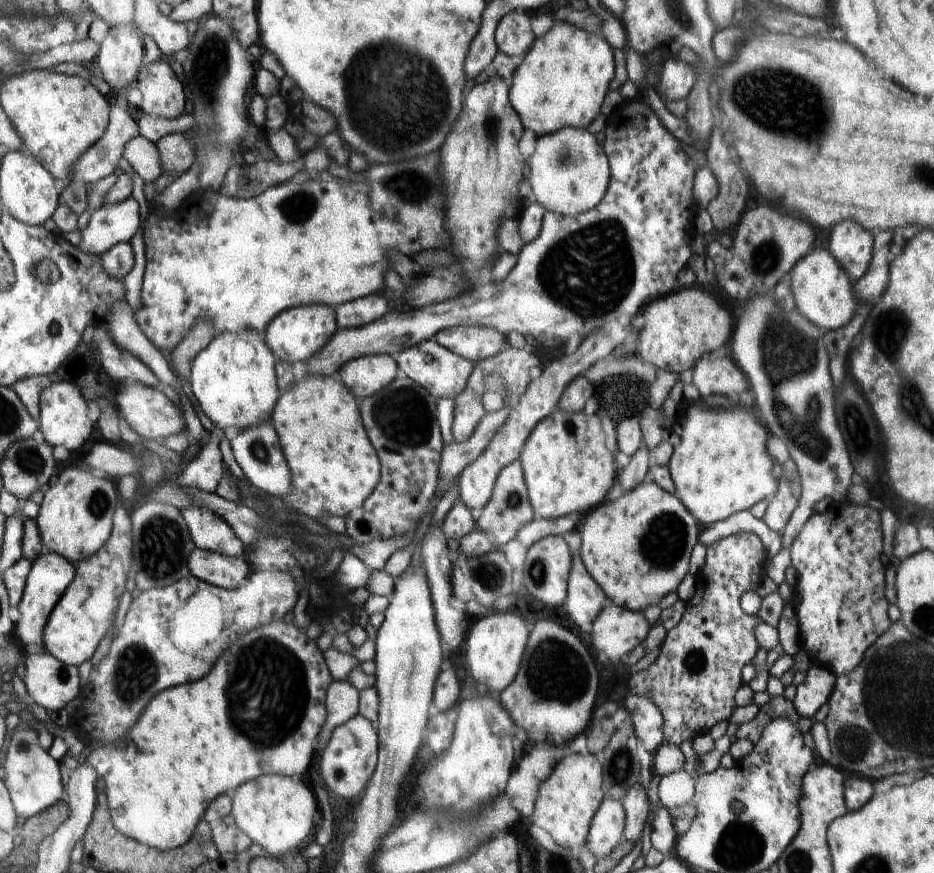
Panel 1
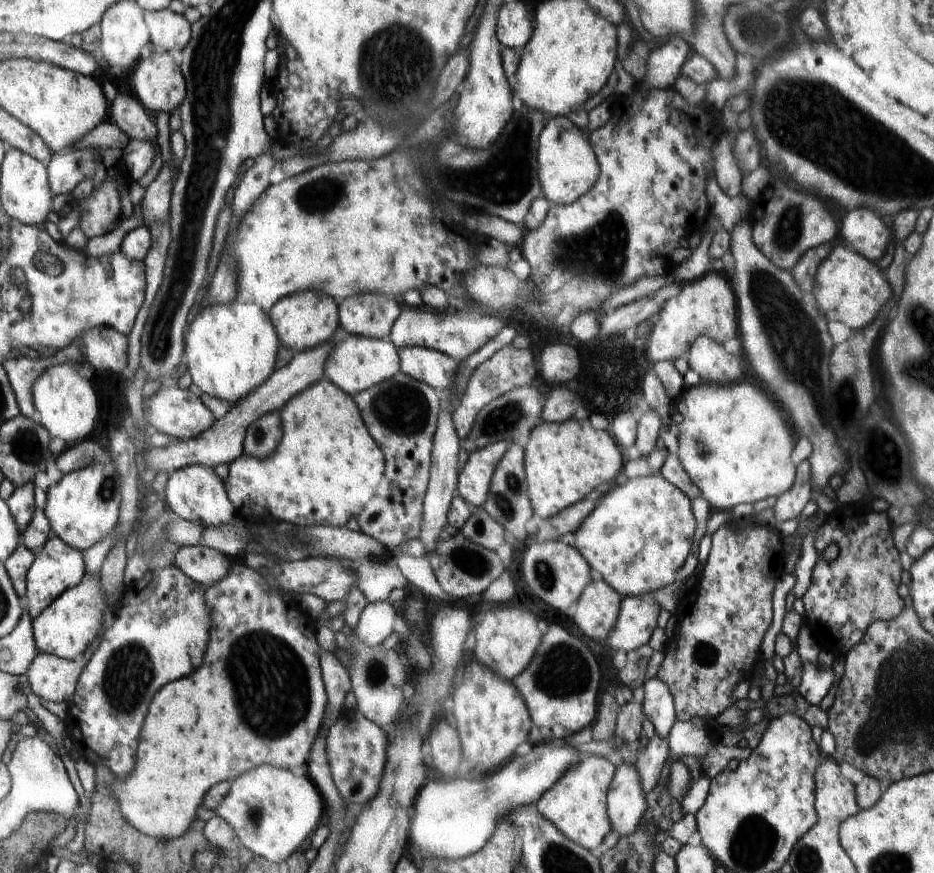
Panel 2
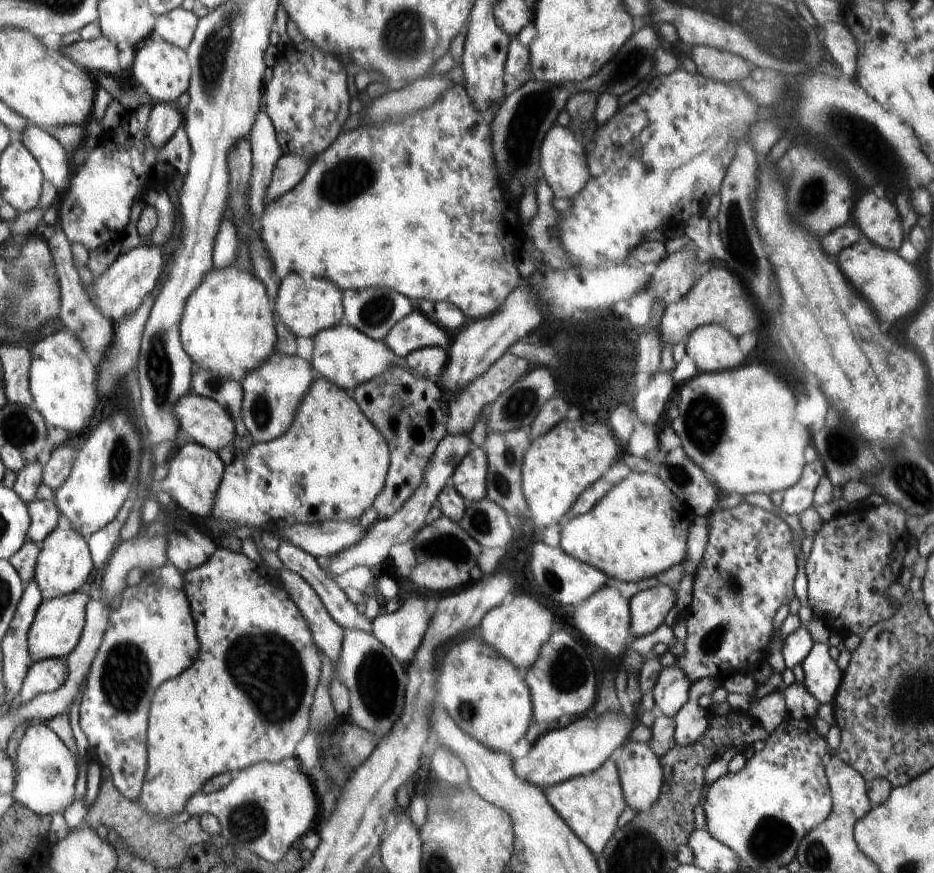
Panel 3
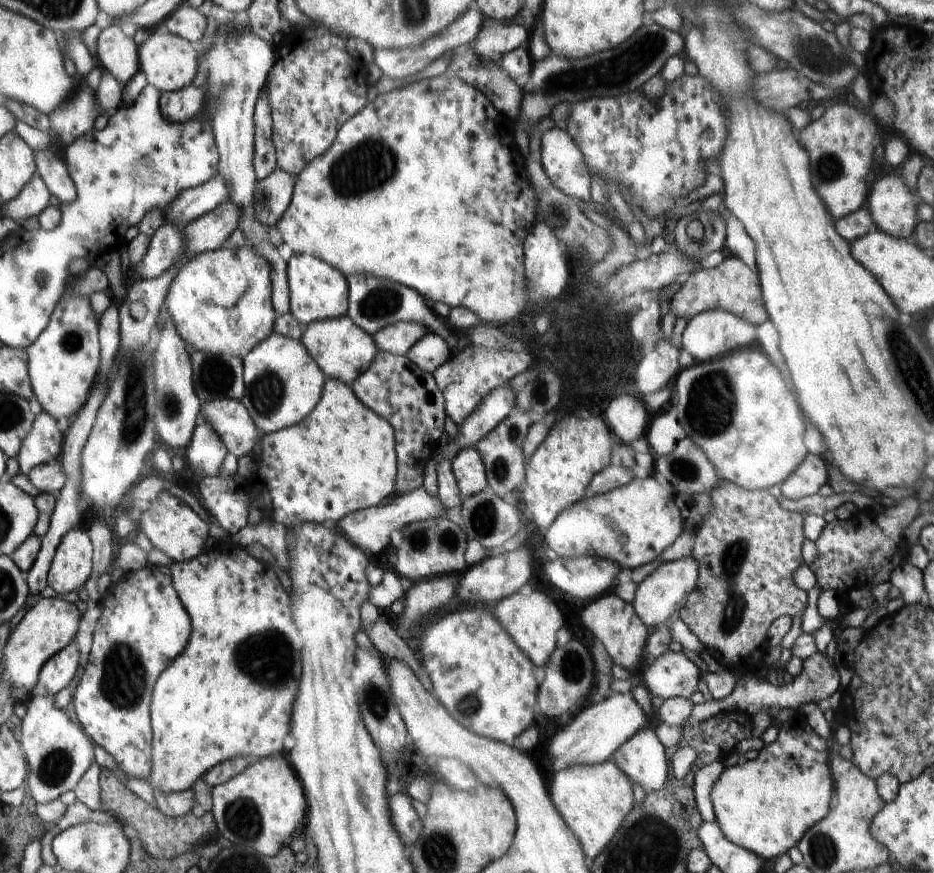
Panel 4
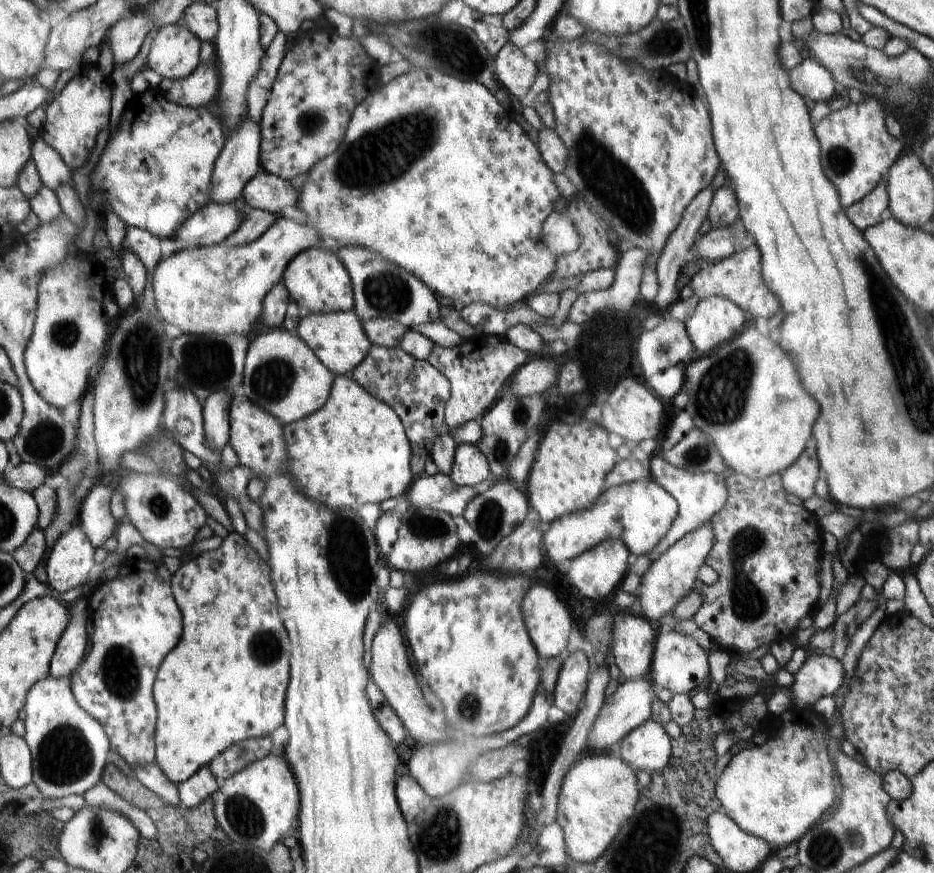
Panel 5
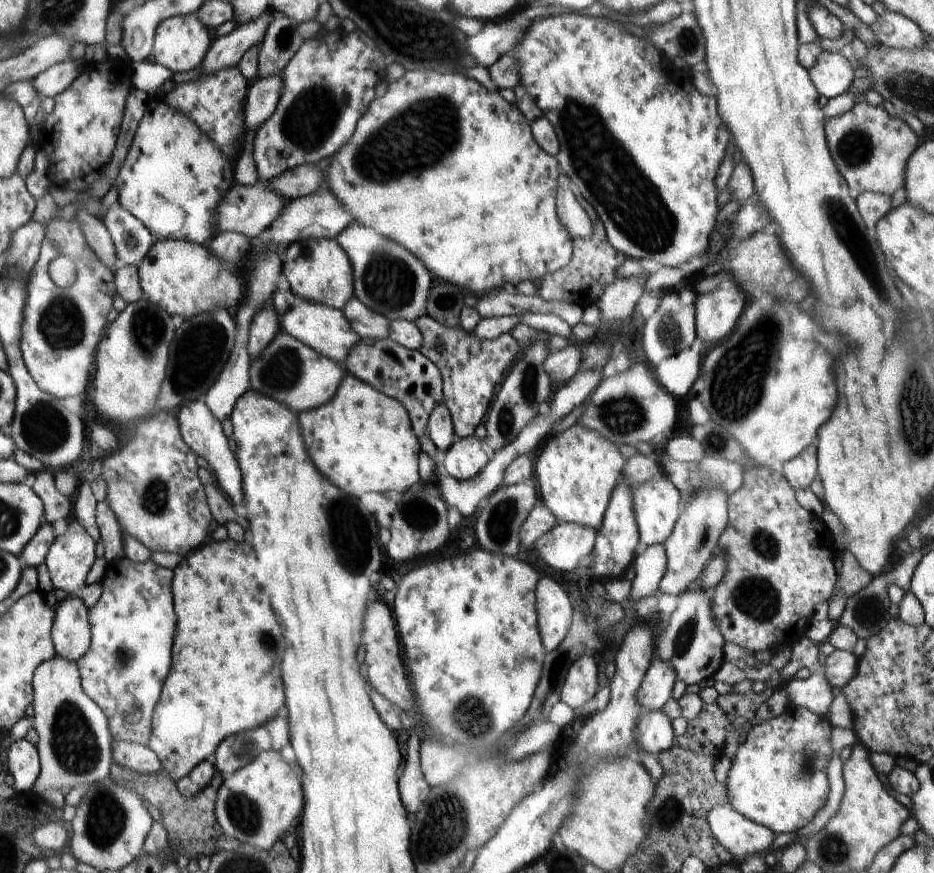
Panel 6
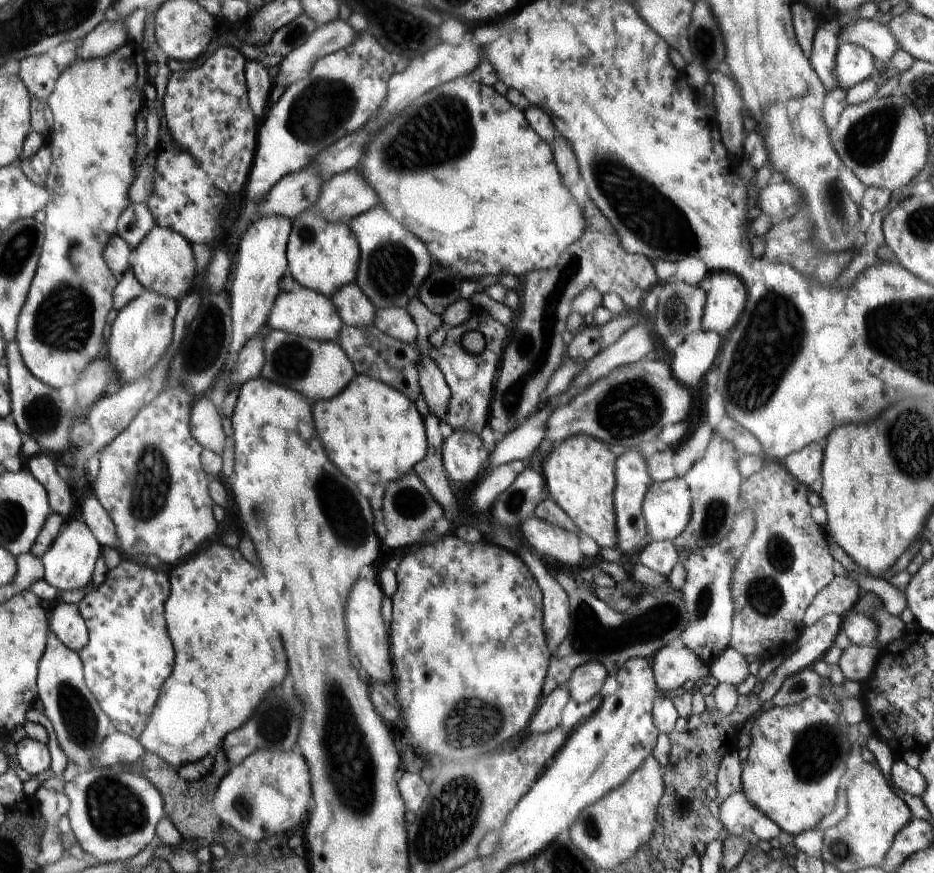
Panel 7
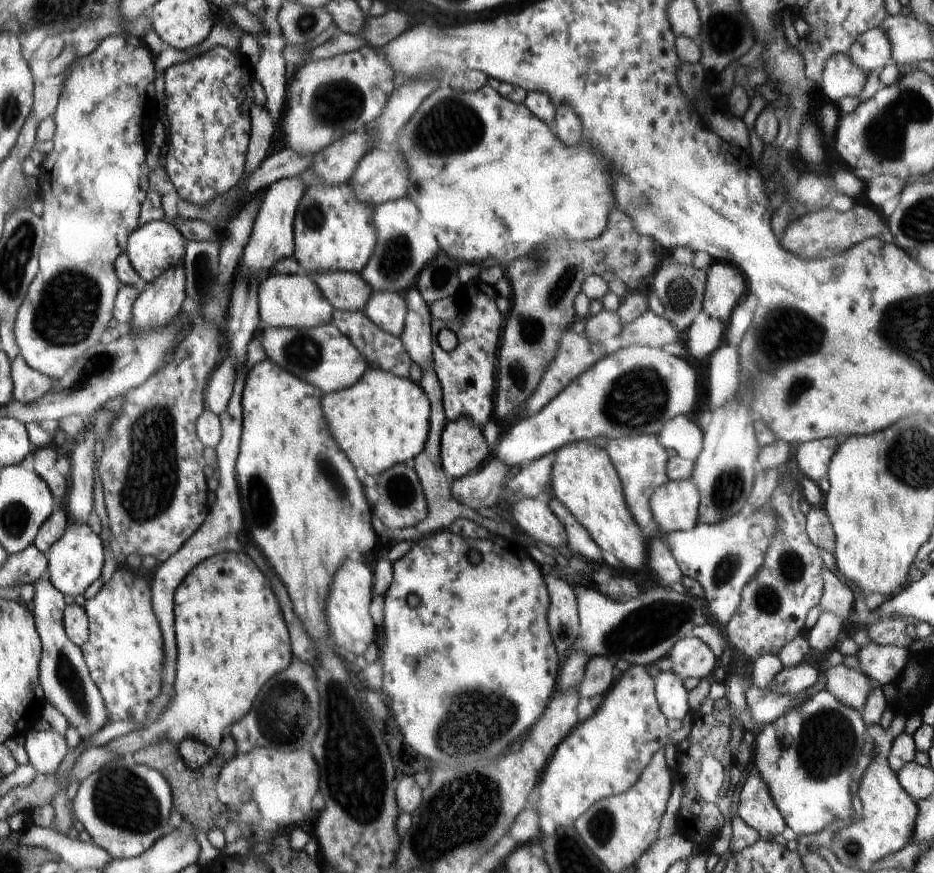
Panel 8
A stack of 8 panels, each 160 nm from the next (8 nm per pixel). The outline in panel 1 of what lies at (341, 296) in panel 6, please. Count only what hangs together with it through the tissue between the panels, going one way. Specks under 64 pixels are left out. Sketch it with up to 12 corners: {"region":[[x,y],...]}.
{"region":[[326,306],[291,308],[262,338],[277,360],[306,364],[336,333]]}

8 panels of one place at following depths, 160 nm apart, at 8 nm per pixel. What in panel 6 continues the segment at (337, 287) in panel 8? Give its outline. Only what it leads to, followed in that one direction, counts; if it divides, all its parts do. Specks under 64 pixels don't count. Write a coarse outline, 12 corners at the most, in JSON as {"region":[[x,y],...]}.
{"region":[[353,296],[342,311],[361,338],[388,338],[391,320]]}

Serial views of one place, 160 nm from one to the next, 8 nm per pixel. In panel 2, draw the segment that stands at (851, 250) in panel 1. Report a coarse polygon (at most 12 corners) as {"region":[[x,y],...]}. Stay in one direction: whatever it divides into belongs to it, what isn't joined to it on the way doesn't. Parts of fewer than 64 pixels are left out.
{"region":[[869,208],[850,210],[838,240],[877,263],[892,241]]}

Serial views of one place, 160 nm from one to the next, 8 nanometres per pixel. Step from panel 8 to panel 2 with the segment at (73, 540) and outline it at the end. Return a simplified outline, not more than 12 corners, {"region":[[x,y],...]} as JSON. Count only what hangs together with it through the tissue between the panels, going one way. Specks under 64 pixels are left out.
{"region":[[52,535],[27,574],[34,620],[86,576],[82,553]]}

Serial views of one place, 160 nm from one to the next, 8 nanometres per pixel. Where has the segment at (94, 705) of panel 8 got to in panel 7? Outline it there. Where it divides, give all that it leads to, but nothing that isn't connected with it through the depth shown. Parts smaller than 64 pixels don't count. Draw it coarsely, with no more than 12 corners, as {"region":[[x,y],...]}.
{"region":[[54,631],[36,684],[58,746],[92,769],[111,720]]}

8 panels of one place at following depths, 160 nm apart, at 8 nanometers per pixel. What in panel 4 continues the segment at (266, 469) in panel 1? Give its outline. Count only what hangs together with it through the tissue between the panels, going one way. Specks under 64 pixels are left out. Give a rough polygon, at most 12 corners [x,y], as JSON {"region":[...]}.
{"region":[[271,334],[241,359],[262,434],[298,425],[327,376],[301,341]]}

